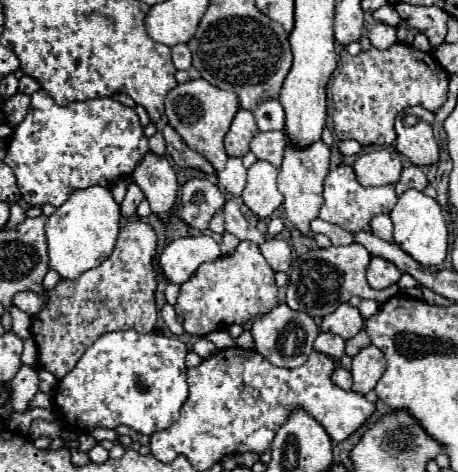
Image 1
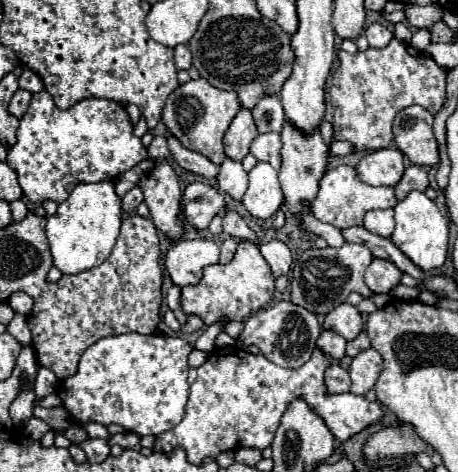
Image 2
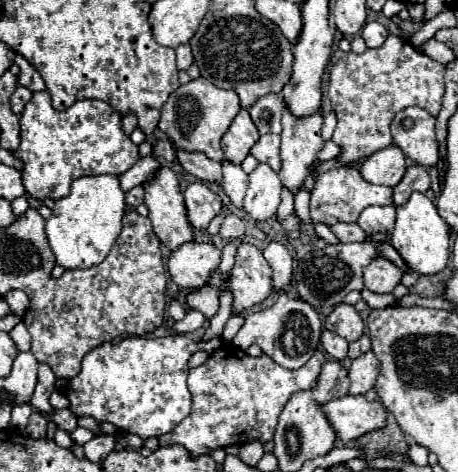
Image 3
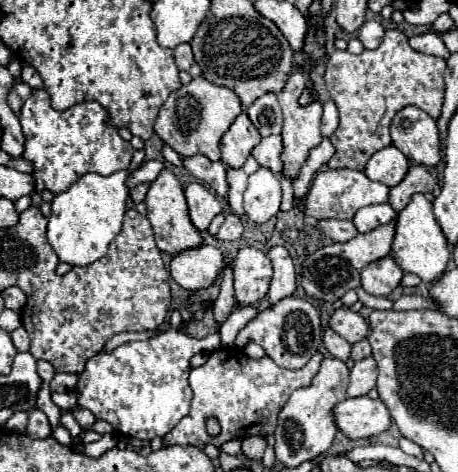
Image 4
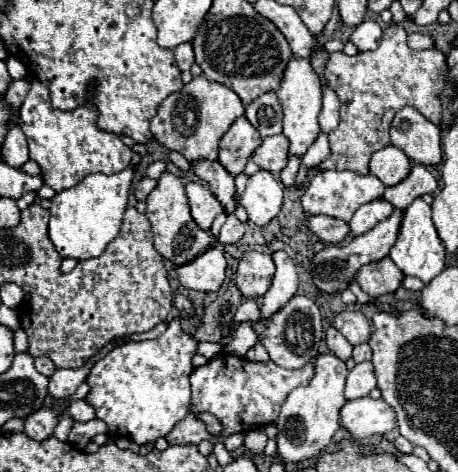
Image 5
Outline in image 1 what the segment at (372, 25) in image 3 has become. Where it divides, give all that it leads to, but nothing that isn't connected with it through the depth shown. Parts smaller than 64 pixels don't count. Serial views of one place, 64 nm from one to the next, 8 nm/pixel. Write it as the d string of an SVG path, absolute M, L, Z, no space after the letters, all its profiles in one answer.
M376 24L370 32L368 38L372 42L374 48L378 50L386 50L392 44L396 44L396 26L388 26L388 24Z

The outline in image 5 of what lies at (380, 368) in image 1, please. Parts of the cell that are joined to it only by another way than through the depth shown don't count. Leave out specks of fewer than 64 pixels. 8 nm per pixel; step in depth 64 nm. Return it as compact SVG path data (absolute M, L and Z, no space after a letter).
M360 362L354 366L354 370L350 370L344 394L348 400L354 400L354 398L368 396L370 390L374 388L376 388L376 376L374 376L372 362Z

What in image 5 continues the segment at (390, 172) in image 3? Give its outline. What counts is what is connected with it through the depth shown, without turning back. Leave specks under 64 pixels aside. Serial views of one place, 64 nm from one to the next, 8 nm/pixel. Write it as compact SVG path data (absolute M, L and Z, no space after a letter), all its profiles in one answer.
M390 144L372 154L370 174L376 176L378 180L382 180L386 186L396 186L398 182L402 182L408 176L410 166L412 164L410 164L408 156L400 148Z

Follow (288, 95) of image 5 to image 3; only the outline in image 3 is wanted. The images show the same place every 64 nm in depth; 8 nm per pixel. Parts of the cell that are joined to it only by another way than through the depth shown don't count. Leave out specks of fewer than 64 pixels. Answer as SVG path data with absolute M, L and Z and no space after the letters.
M284 108L284 116L282 116L282 146L280 146L280 158L282 158L282 170L280 170L280 180L282 186L286 186L292 194L296 194L300 188L312 192L314 188L314 174L316 174L316 166L318 162L318 152L324 146L324 140L320 138L320 126L322 126L322 116L320 114L312 114L306 116L304 120L294 118L288 108Z

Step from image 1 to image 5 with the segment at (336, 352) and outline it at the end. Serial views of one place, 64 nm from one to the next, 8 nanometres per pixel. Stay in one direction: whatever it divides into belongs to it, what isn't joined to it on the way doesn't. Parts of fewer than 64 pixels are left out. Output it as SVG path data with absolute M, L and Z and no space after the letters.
M328 328L328 332L326 332L326 344L328 344L330 352L334 356L338 356L340 360L344 360L344 362L352 356L352 344L340 332L336 332L336 328Z

